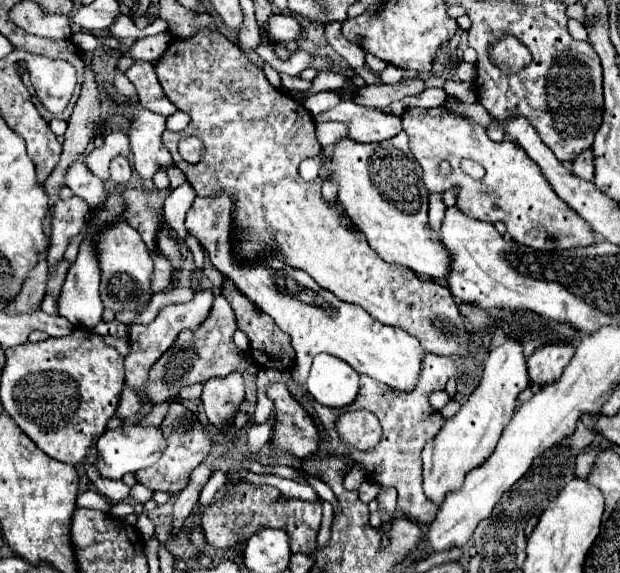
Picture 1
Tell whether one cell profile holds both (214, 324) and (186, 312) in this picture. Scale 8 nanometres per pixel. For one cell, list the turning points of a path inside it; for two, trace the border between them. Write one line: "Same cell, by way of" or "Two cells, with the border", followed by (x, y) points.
Two cells, with the border (148, 382), (148, 372), (150, 372), (151, 367), (167, 349), (171, 348), (178, 334), (183, 329), (196, 329), (200, 322), (207, 318), (214, 297)

